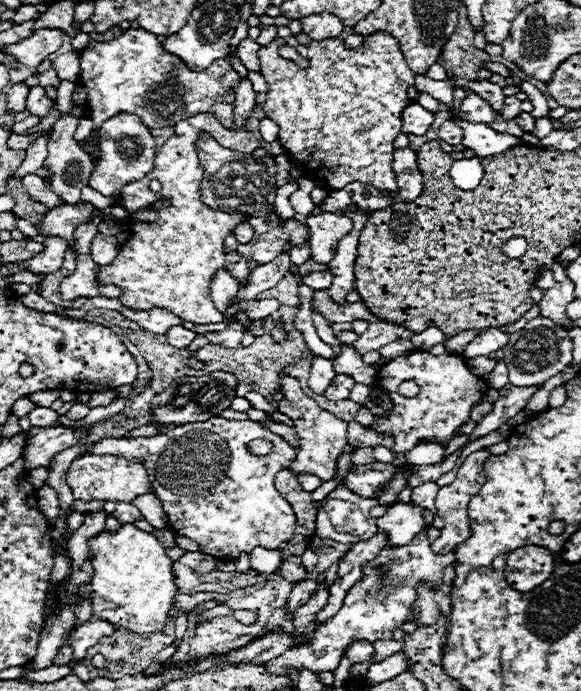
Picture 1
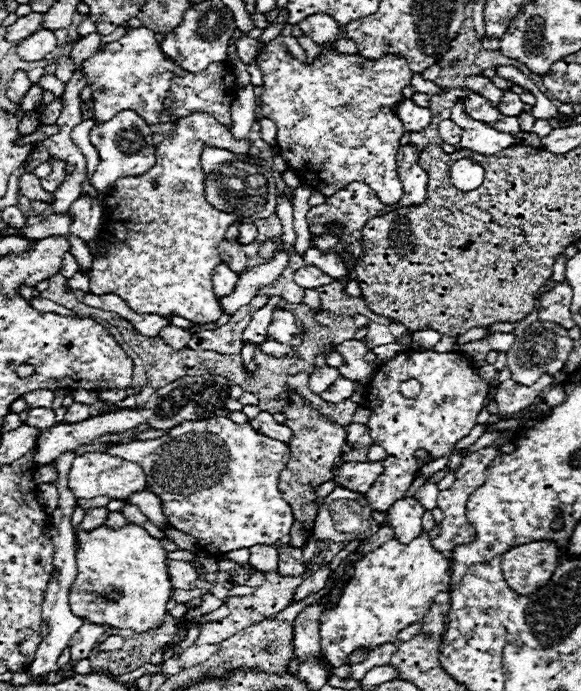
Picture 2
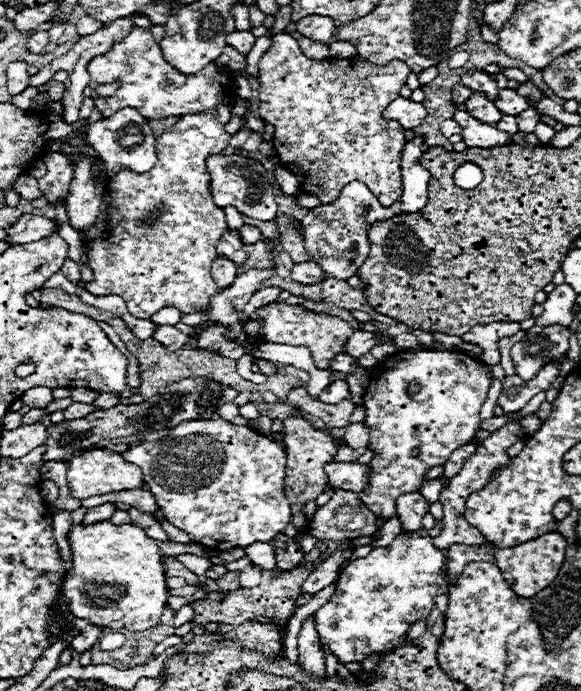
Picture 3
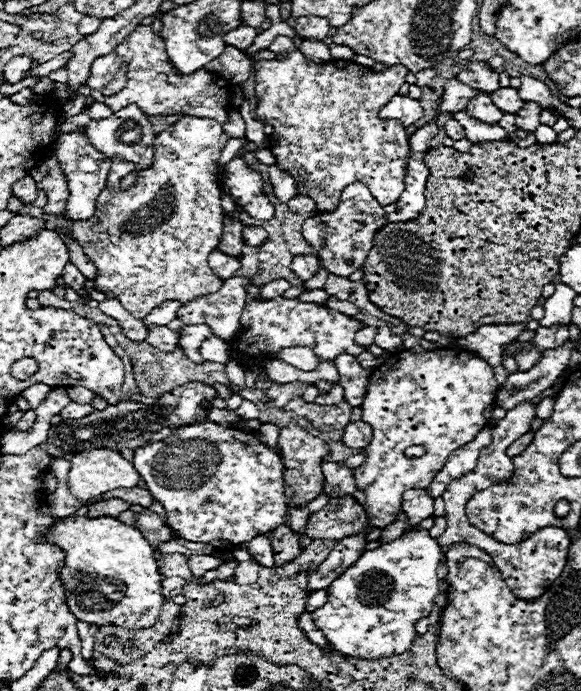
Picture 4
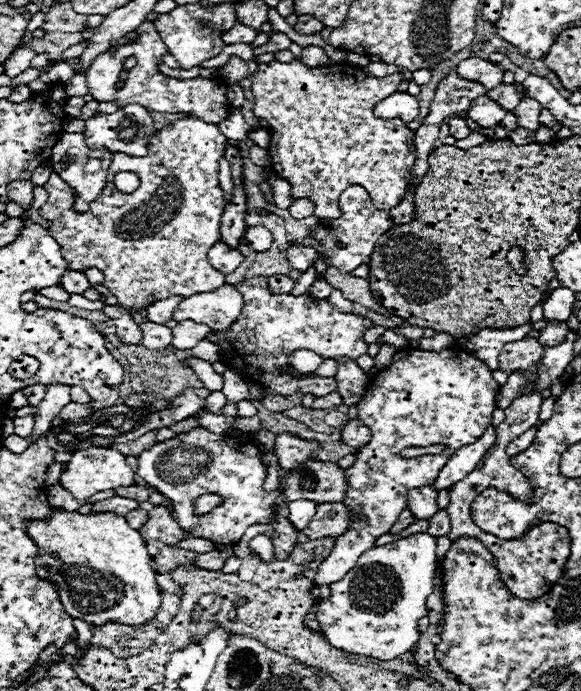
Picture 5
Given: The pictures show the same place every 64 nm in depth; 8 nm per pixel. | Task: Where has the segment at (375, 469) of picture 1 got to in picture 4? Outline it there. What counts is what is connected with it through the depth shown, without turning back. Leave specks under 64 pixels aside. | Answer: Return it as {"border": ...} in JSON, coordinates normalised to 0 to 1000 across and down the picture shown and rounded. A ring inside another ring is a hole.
{"border":[[[554,669],[551,677],[558,686],[558,715],[568,721],[589,721],[613,709],[606,677],[582,669]]]}

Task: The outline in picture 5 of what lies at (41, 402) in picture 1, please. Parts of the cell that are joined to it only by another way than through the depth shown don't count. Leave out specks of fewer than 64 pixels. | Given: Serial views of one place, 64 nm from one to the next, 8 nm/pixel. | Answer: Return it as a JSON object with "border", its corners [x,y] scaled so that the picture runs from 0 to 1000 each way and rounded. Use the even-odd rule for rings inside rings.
{"border":[[[59,556],[59,559],[45,559],[38,567],[41,567],[41,573],[48,576],[48,585],[52,585],[52,588],[65,588],[65,585],[72,582],[72,576],[76,576],[79,562],[76,562],[72,556]]]}

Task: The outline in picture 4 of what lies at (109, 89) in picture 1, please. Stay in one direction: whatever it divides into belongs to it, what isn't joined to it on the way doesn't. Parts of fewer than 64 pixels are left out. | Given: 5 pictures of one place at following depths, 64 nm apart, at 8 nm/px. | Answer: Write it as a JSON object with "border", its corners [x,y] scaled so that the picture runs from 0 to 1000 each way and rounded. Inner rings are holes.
{"border":[[[238,38],[189,78],[172,81],[172,84],[165,84],[165,90],[158,90],[148,122],[155,124],[155,139],[165,148],[189,153],[196,162],[210,159],[220,151],[238,151],[248,159],[248,165],[255,165],[255,168],[324,165],[324,168],[341,168],[341,171],[365,171],[365,174],[386,179],[396,165],[396,133],[389,127],[379,127],[372,119],[375,119],[372,110],[355,101],[341,101],[327,110],[303,107],[303,101],[296,98],[296,93],[289,87],[279,55],[262,46],[262,38]],[[210,93],[220,96],[217,124],[193,139],[179,139],[176,130],[196,116],[196,110]]]}

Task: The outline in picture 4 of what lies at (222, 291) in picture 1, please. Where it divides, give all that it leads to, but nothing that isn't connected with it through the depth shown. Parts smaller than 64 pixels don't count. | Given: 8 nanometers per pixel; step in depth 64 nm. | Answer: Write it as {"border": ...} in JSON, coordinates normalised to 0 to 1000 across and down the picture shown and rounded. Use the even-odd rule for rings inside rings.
{"border":[[[375,359],[361,365],[358,379],[361,379],[365,391],[372,391],[372,397],[379,397],[379,402],[386,402],[386,405],[392,405],[413,388],[413,373],[392,370],[392,368],[379,365]]]}

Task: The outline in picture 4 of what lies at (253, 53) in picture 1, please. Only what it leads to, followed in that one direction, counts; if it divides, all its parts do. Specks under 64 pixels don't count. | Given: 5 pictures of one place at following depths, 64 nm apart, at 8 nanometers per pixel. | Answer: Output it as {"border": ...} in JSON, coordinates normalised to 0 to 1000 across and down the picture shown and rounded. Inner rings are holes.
{"border":[[[410,38],[406,43],[386,49],[386,61],[396,64],[396,67],[406,67],[410,72],[420,72],[437,61],[441,49],[444,46],[437,41],[430,41],[430,38]]]}

